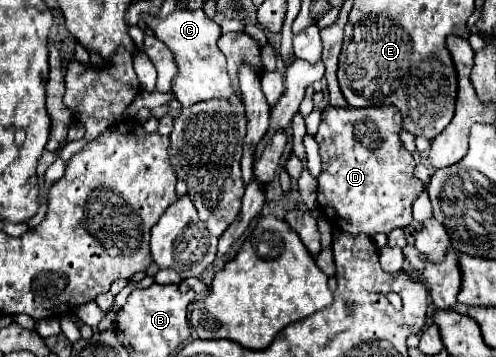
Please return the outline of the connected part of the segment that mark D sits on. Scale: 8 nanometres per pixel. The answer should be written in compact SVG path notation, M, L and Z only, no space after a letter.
M326 106L322 122L316 132L322 156L322 172L318 176L318 206L324 216L346 234L374 236L378 232L390 234L398 226L412 222L412 204L422 194L424 182L414 178L414 158L400 142L402 116L394 106L370 106L370 108L334 108Z

